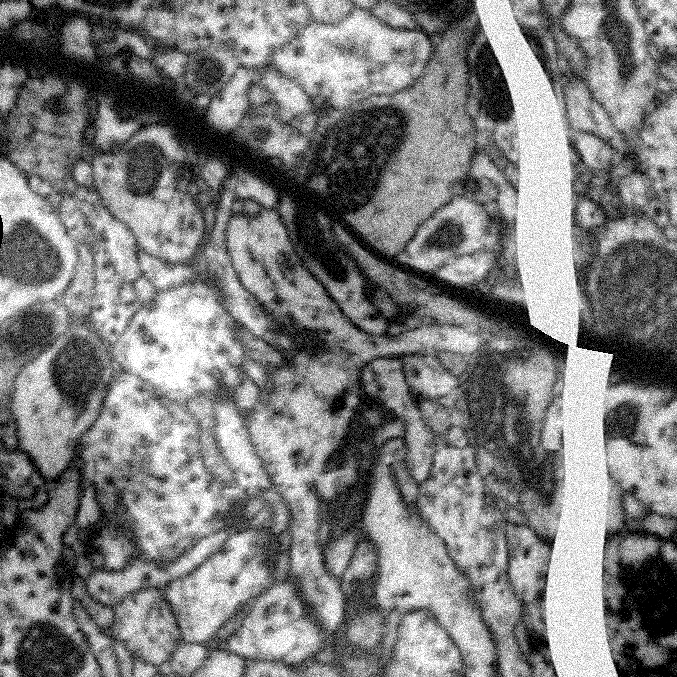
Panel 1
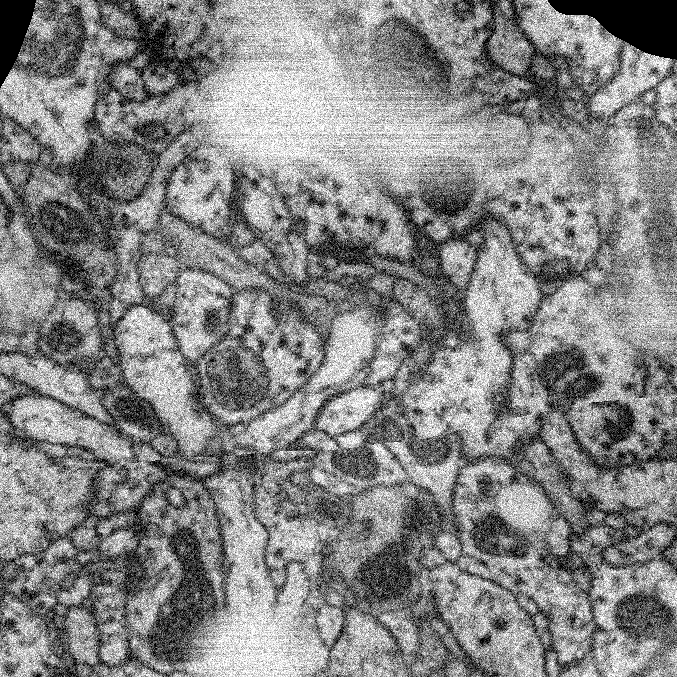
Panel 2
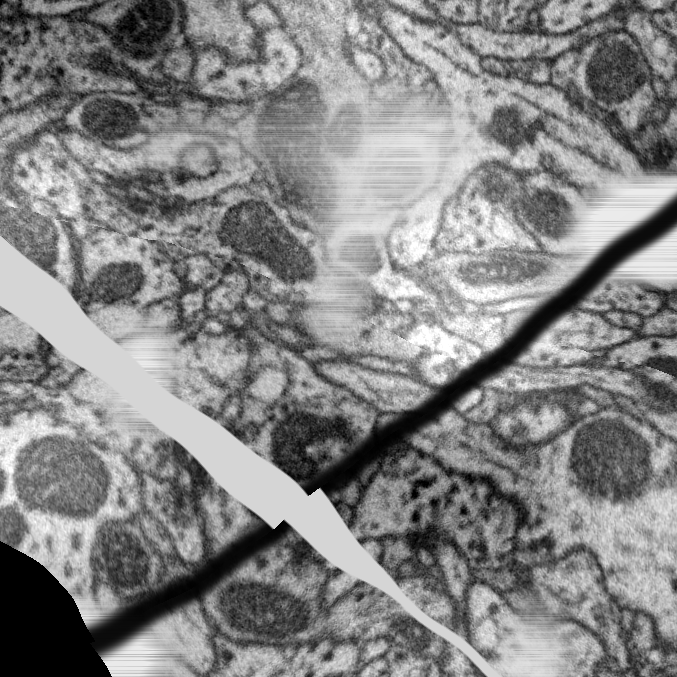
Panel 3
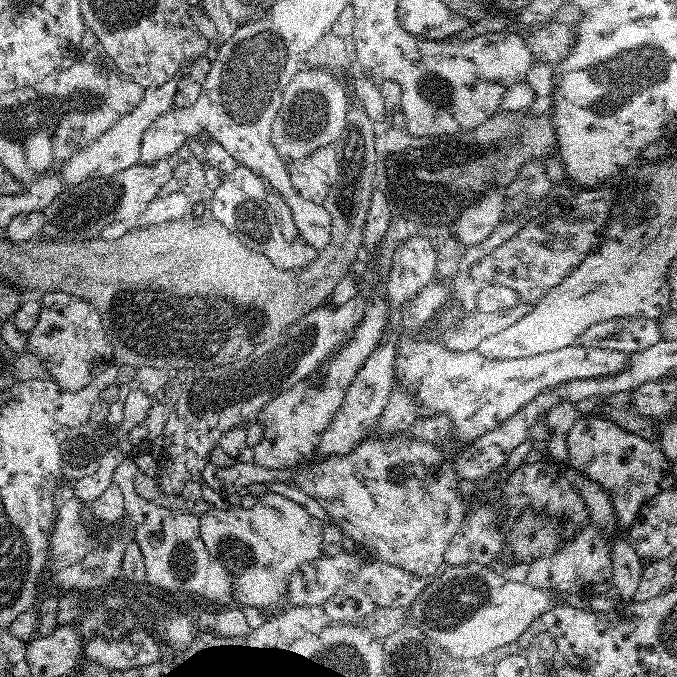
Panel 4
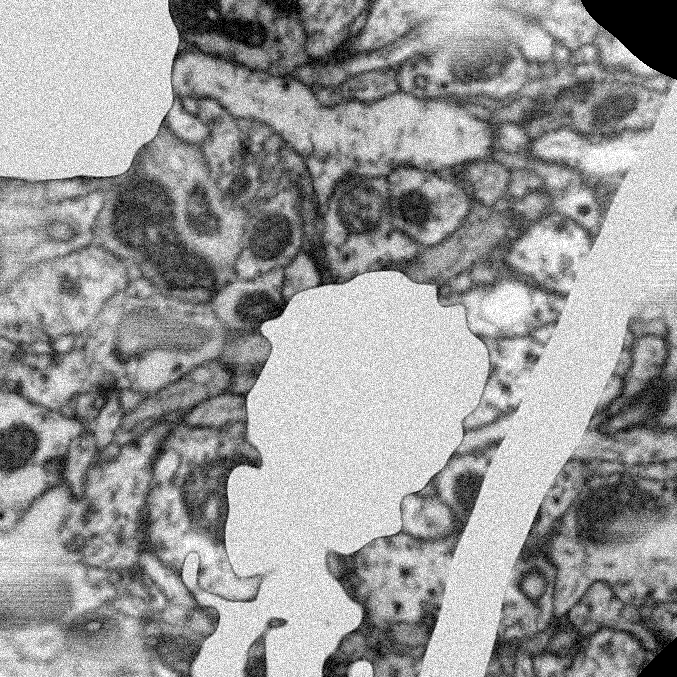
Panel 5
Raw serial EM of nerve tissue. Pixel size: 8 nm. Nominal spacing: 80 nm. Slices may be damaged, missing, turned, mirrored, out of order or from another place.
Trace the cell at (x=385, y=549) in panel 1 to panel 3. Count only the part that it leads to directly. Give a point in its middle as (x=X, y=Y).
(x=639, y=503)

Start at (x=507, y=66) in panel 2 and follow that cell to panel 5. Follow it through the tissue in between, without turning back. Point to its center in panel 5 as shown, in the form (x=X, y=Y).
(x=599, y=606)

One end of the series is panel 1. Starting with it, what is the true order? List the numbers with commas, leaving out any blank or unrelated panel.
1, 4, 3, 5, 2

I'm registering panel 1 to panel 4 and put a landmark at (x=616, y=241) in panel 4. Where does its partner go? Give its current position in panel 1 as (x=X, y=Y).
(x=461, y=571)

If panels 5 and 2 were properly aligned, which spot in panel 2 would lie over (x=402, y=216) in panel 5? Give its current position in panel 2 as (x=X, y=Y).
(x=226, y=332)

